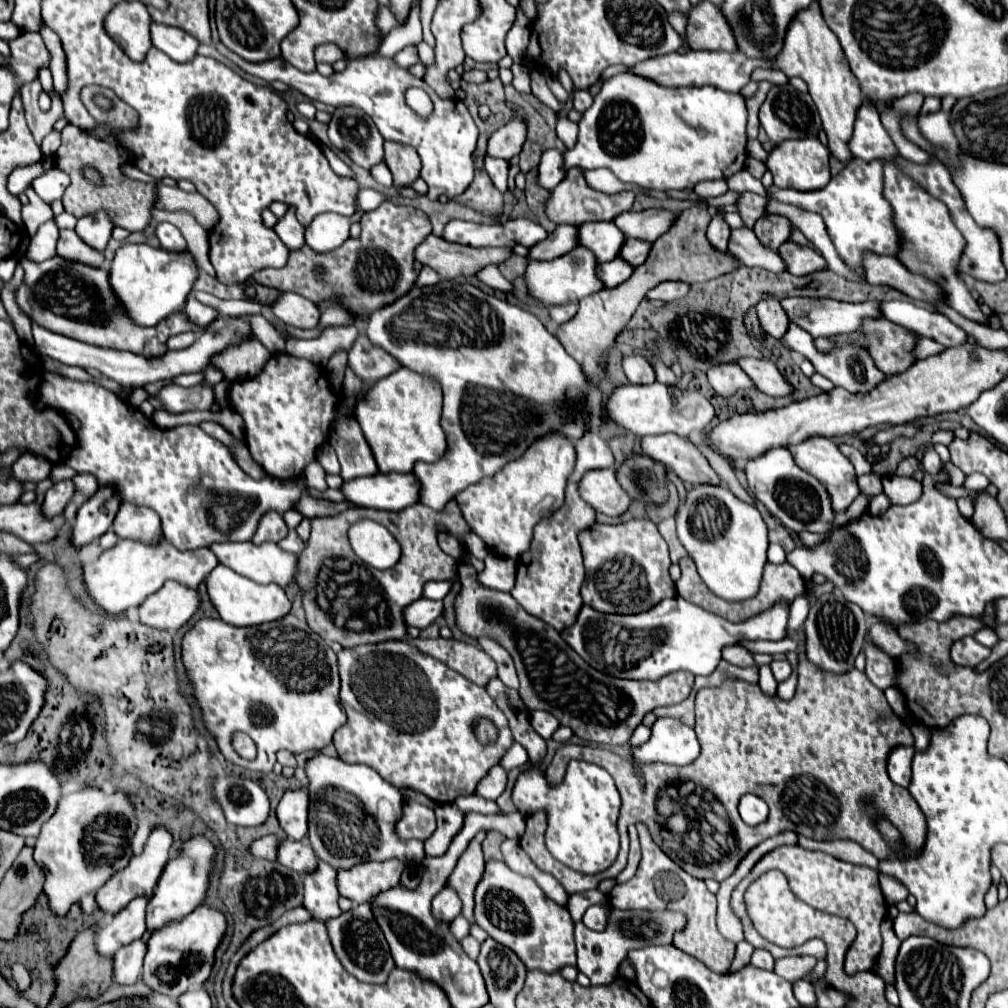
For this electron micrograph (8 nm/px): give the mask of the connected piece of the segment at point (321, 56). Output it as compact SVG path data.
M334 43L318 45L316 51L314 51L314 55L316 55L316 63L330 63L330 65L332 65L334 61L338 61L338 59L344 57L342 51L338 51L338 47L334 47Z

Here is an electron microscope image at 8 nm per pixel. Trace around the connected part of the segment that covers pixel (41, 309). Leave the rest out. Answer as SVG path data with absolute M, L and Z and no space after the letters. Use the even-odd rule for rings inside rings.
M52 257L42 263L34 263L30 259L22 259L24 267L24 283L16 289L16 303L28 315L32 323L46 327L48 331L92 343L98 347L114 347L140 355L164 355L166 339L170 335L178 335L182 331L200 331L194 323L190 323L184 311L178 311L166 317L156 327L136 327L124 315L120 303L114 299L114 293L108 283L108 271L86 267L82 263L72 263L62 257Z

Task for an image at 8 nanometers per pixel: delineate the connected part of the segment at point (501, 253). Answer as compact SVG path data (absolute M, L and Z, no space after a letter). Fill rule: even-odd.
M428 235L414 251L414 259L422 265L432 267L442 281L456 279L458 275L470 277L488 263L500 263L508 259L510 253L500 247L474 249L458 243L450 243L438 235Z

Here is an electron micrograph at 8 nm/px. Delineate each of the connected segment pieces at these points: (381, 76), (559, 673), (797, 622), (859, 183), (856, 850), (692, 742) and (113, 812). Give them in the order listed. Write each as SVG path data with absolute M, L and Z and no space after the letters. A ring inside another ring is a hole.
M218 43L218 51L226 55L230 61L240 65L244 71L250 75L256 75L268 83L272 81L282 81L286 85L296 87L300 93L310 97L312 101L320 101L332 107L348 107L354 105L368 113L372 121L376 123L378 131L386 141L410 145L418 151L422 159L422 171L420 177L428 183L428 197L438 199L440 195L446 195L448 199L464 193L464 189L472 183L474 179L474 163L472 163L472 153L476 149L476 139L478 139L478 127L474 119L470 117L466 105L460 99L450 99L444 101L440 99L422 79L412 77L406 69L398 67L392 59L386 57L362 57L362 59L352 59L348 61L348 67L342 73L334 73L330 77L322 77L318 71L312 73L302 73L284 59L272 59L264 63L248 63L236 53L228 51L222 43ZM408 87L420 87L424 89L432 103L434 111L430 117L420 117L416 115L404 101L404 91Z
M460 563L458 567L458 577L462 573L462 589L454 599L454 613L456 613L456 625L462 633L480 639L480 637L490 637L496 643L500 643L514 659L518 677L520 677L520 697L524 699L526 707L530 711L542 709L560 721L560 725L566 725L574 731L576 737L582 737L584 741L594 741L594 743L604 743L604 745L626 745L630 741L632 731L640 725L642 715L653 711L656 707L677 704L688 697L694 675L688 671L682 673L670 673L657 681L629 680L606 675L594 667L590 667L574 649L568 647L568 643L562 639L554 627L548 623L542 623L542 619L530 615L528 611L522 611L518 607L518 601L510 593L502 591L490 591L488 587L482 587L476 579L476 569L470 563Z
M806 595L798 597L798 599L790 605L790 619L788 619L788 635L790 635L790 637L792 637L792 635L802 627L802 623L806 621L808 607L810 607L810 603L808 603Z
M852 159L832 181L820 189L820 191L794 191L794 189L778 189L774 185L766 187L768 199L796 205L798 209L818 213L824 219L826 231L830 241L834 243L838 255L842 261L858 275L866 277L866 271L862 271L862 255L874 253L874 255L894 255L898 257L900 251L900 233L896 231L894 213L886 197L882 197L884 187L884 163L880 159L874 159L870 163L864 163L862 159Z
M798 835L798 845L802 845L804 849L816 849L816 851L830 853L836 859L842 859L842 861L848 861L848 863L866 865L870 869L876 869L878 867L878 859L870 851L864 851L862 845L858 845L858 843L850 841L850 839L816 841L816 839L808 839L804 835Z
M670 717L656 719L650 739L638 747L632 747L632 757L638 763L690 765L698 755L700 743L694 729Z
M84 789L78 793L66 795L58 803L56 813L42 825L42 831L34 845L34 861L42 867L42 871L46 875L44 893L48 897L48 905L50 905L50 911L54 911L54 915L58 915L58 917L66 915L68 909L72 907L72 903L78 903L90 891L92 893L98 891L114 873L118 873L120 869L124 869L128 865L128 861L132 857L130 841L136 831L132 817L134 817L132 805L122 791L104 793L102 789Z

